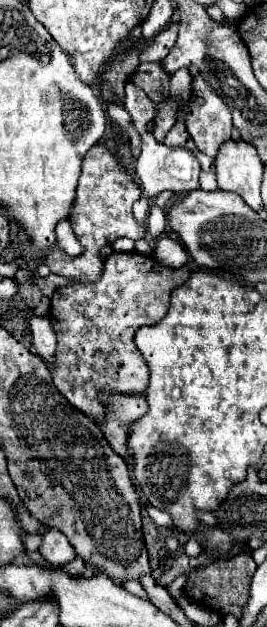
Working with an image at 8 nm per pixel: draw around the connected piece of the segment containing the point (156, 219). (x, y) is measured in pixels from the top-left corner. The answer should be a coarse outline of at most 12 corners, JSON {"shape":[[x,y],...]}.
{"shape":[[153,205],[147,217],[151,245],[165,229],[165,213]]}

